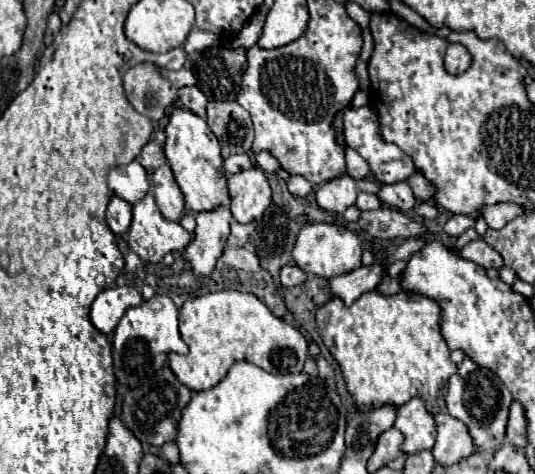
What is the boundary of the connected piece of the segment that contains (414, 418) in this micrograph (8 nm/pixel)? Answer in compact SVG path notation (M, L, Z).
M419 397L409 399L405 405L397 407L395 429L405 437L401 451L411 455L423 449L431 449L437 437L437 427L433 425L433 415L425 409L425 403Z

